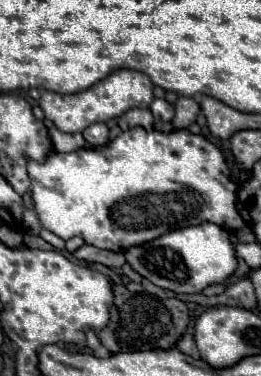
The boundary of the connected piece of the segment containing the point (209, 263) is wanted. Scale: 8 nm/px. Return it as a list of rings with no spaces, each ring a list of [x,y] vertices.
[[[200,224],[188,226],[184,230],[172,230],[144,246],[134,246],[132,250],[124,252],[126,262],[152,284],[178,292],[178,294],[196,294],[202,292],[206,286],[224,284],[226,278],[234,274],[238,268],[236,246],[230,240],[228,232],[216,224]]]

